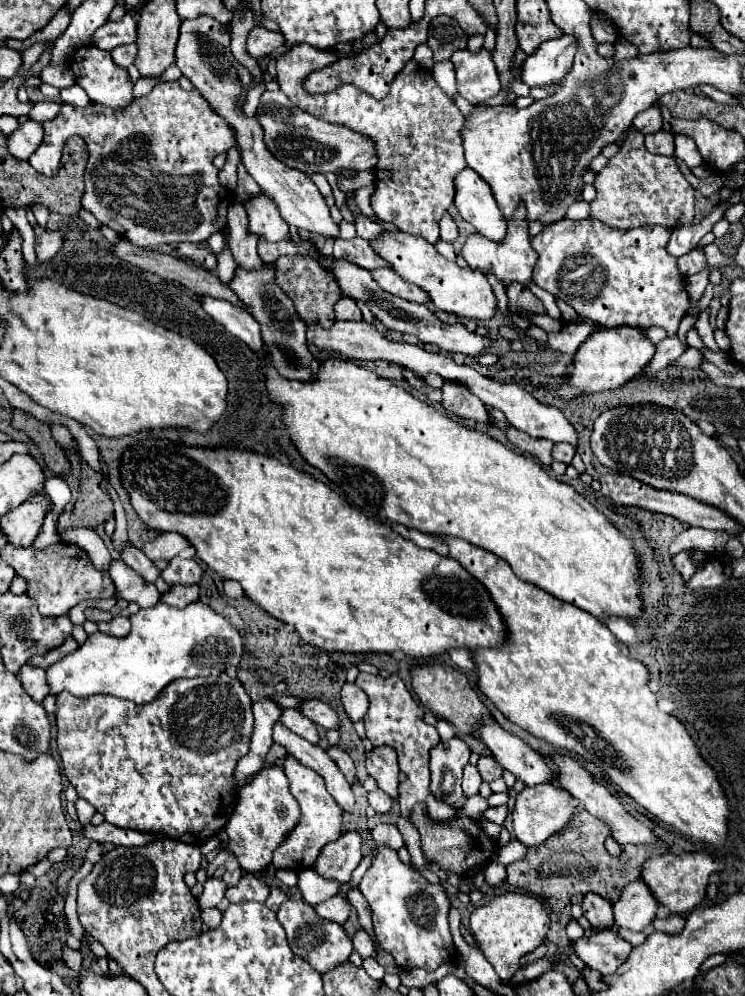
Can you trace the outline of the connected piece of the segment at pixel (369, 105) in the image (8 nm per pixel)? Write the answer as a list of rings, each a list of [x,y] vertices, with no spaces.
[[[365,35],[363,39],[353,43],[339,43],[331,51],[317,51],[315,47],[303,43],[291,47],[285,53],[279,53],[277,57],[263,59],[275,59],[281,91],[293,103],[297,103],[299,109],[329,123],[339,123],[355,129],[375,141],[379,157],[379,163],[375,167],[377,189],[371,197],[375,215],[381,221],[395,225],[399,231],[421,235],[429,243],[437,243],[439,219],[453,203],[453,181],[457,173],[467,167],[467,163],[461,145],[461,127],[465,125],[465,117],[461,115],[457,105],[445,97],[433,75],[421,69],[415,61],[409,61],[405,69],[395,77],[391,93],[381,101],[369,97],[353,85],[337,87],[329,95],[309,95],[301,87],[301,79],[305,79],[313,69],[321,69],[341,57],[355,55],[357,51],[367,49],[375,43],[375,35]]]

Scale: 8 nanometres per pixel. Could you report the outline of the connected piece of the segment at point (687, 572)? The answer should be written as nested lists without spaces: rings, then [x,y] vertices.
[[[687,551],[677,553],[671,561],[673,561],[673,567],[679,571],[679,575],[681,575],[685,581],[689,581],[689,579],[691,579],[691,575],[695,573],[697,563],[693,563],[693,559],[687,555]]]

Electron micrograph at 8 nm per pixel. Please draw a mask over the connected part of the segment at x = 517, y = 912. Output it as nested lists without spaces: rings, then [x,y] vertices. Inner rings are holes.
[[[505,893],[501,897],[493,897],[487,905],[477,907],[471,913],[469,923],[477,947],[501,979],[509,979],[519,969],[521,957],[535,951],[543,943],[551,925],[549,913],[541,899],[529,893]]]

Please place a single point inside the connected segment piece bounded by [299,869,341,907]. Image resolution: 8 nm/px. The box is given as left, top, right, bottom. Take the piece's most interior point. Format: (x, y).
(315, 890)

